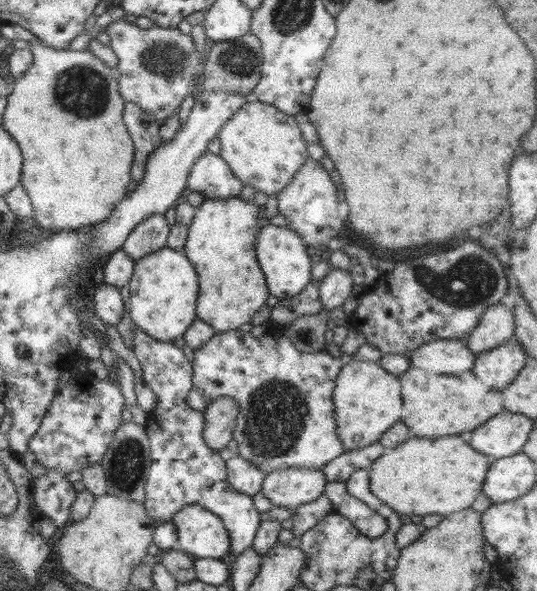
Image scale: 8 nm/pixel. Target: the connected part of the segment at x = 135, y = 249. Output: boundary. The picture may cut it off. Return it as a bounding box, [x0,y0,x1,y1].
[122,214,170,260]

